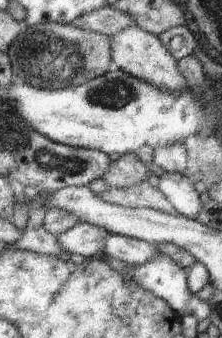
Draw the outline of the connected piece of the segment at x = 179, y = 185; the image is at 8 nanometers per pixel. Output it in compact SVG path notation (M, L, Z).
M162 174L158 180L158 192L174 208L174 212L186 220L194 220L204 206L194 184L180 174Z

